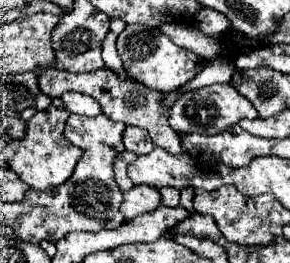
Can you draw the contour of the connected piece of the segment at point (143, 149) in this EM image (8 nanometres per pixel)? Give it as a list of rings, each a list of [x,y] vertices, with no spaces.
[[[126,127],[124,129],[124,147],[128,151],[134,151],[136,155],[146,155],[154,149],[148,131],[140,129],[140,127]]]

